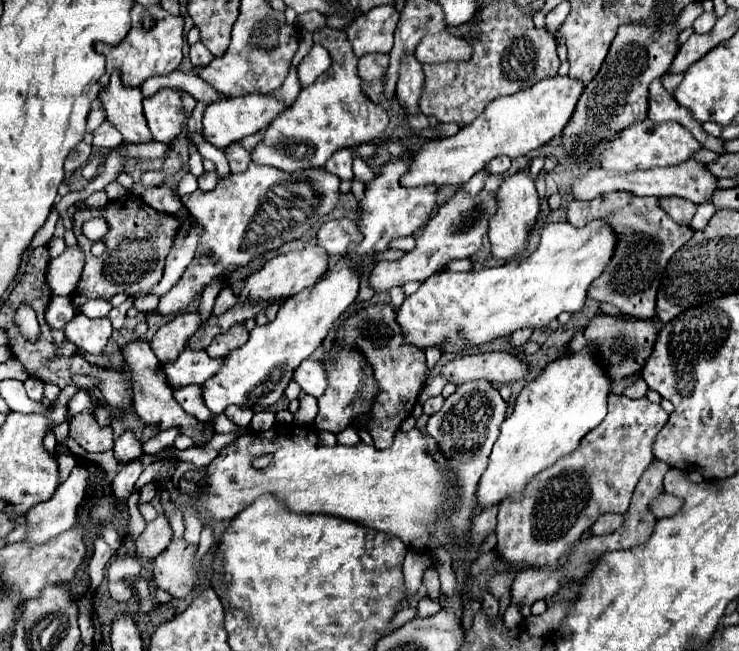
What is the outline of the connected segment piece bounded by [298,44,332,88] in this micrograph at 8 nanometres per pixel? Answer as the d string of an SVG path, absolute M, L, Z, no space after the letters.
M314 44L312 50L308 52L308 56L300 62L298 66L298 80L300 86L306 88L310 86L322 72L326 72L326 68L330 68L330 54L326 48L322 48L320 44Z

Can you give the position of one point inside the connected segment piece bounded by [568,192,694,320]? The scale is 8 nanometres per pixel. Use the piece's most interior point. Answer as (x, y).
(647, 237)

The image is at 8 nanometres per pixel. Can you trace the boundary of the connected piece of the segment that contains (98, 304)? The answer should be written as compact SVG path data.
M88 300L88 304L84 304L82 308L82 314L86 312L88 318L102 318L110 312L112 304L108 300Z

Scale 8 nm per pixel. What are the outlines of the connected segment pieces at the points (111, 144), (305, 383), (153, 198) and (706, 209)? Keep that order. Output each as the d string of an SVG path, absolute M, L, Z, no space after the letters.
M106 120L100 128L94 130L94 146L100 148L116 148L122 144L122 134Z
M304 360L296 370L294 370L294 378L292 378L304 394L310 396L322 396L326 390L326 376L324 376L324 368L320 360Z
M152 186L146 188L142 194L142 200L152 206L158 212L166 212L166 214L176 214L182 208L182 202L178 198L178 194L168 188L168 186Z
M708 202L708 204L700 204L698 206L698 210L696 210L696 216L694 216L694 220L692 220L692 228L694 230L702 230L706 224L708 224L708 220L712 218L712 214L716 212L716 208Z

